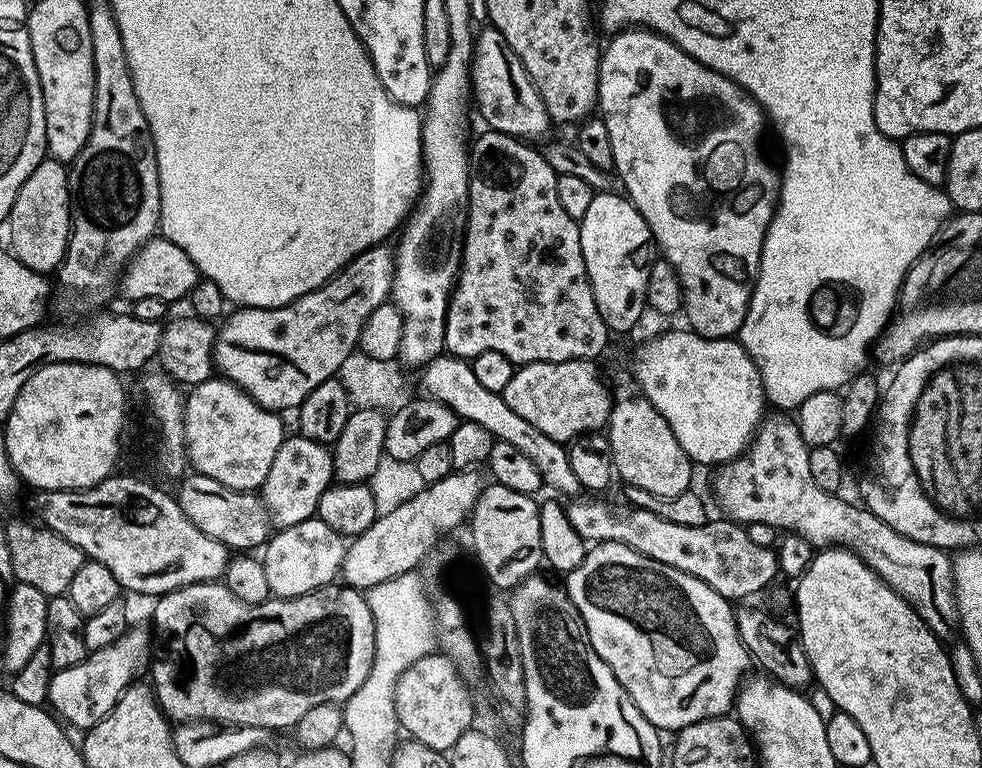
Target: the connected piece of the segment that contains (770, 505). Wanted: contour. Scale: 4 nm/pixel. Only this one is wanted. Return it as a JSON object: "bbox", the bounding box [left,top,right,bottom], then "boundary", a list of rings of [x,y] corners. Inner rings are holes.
{"bbox":[716,414,960,638],"boundary":[[[772,414],[761,423],[752,437],[743,456],[728,461],[719,469],[716,476],[716,496],[724,507],[723,515],[731,518],[741,525],[768,524],[777,530],[787,530],[806,540],[813,549],[823,550],[833,546],[843,546],[849,552],[854,552],[856,557],[878,578],[882,583],[888,584],[910,605],[924,620],[924,625],[935,636],[947,638],[957,635],[960,610],[956,607],[956,579],[952,569],[954,560],[945,549],[935,548],[922,542],[914,542],[914,538],[906,538],[898,534],[882,518],[878,518],[870,510],[863,507],[855,508],[843,500],[843,495],[833,494],[822,490],[814,478],[810,478],[810,449],[808,443],[802,438],[800,425],[795,419],[787,420],[787,415]]]}

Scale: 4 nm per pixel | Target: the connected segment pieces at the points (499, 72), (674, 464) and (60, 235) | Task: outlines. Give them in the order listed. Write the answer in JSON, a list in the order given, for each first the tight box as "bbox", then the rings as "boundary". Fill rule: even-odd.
[{"bbox":[470,26,554,142],"boundary":[[[484,26],[475,37],[476,48],[472,51],[470,69],[470,96],[476,100],[476,108],[485,120],[487,127],[494,132],[515,136],[517,140],[536,142],[539,136],[548,132],[554,122],[548,116],[546,106],[532,85],[532,79],[526,74],[522,62],[506,46],[506,38],[497,28]]]},{"bbox":[606,398,694,496],"boundary":[[[637,398],[637,400],[624,400],[621,404],[619,401],[612,409],[612,417],[608,419],[606,435],[612,447],[612,462],[615,471],[619,479],[620,476],[624,479],[625,485],[633,484],[642,490],[650,490],[650,494],[659,496],[677,496],[693,487],[694,465],[692,461],[682,450],[682,446],[678,446],[678,438],[674,438],[674,430],[670,430],[666,418],[662,418],[658,409],[647,400]]]},{"bbox":[6,158,72,274],"boundary":[[[46,158],[22,182],[12,215],[6,221],[12,227],[11,251],[27,268],[41,274],[55,273],[72,237],[72,199],[68,193],[68,168],[65,161]]]}]

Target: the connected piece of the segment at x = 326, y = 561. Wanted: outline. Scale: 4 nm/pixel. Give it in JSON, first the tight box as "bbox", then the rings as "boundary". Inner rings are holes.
{"bbox":[263,516,347,599],"boundary":[[[313,516],[273,533],[263,552],[264,569],[272,595],[277,599],[292,599],[331,585],[341,573],[347,545],[342,536],[331,530],[319,517]]]}

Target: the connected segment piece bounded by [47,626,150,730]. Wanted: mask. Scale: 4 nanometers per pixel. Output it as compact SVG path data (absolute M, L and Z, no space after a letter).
M129 627L118 642L97 652L89 652L82 662L78 662L78 666L53 671L47 703L65 725L73 724L79 730L87 730L114 710L120 695L139 677L136 675L140 667L149 663L150 632L145 628Z

